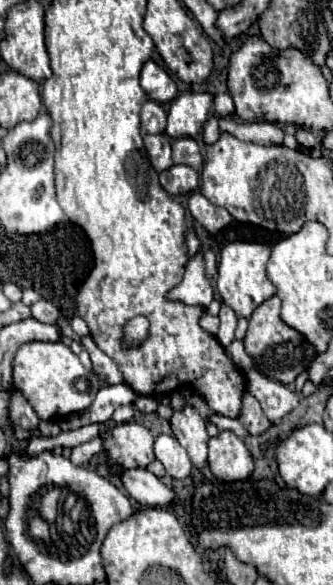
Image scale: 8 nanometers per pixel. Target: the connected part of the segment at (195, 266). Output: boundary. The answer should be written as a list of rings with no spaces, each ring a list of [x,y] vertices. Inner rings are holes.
[[[203,250],[187,262],[183,280],[173,290],[169,290],[169,294],[165,294],[165,298],[177,300],[177,302],[181,300],[183,304],[201,306],[201,308],[207,308],[211,304],[213,286],[211,286],[211,280],[203,272],[203,256],[201,254],[203,254]]]

